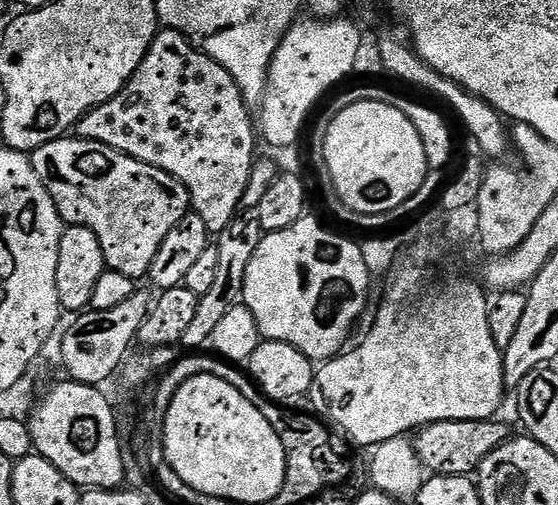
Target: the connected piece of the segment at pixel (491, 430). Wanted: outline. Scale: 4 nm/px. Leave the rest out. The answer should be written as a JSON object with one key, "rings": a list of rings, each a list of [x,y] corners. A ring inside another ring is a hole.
{"rings":[[[502,418],[494,419],[458,419],[457,421],[441,421],[440,423],[431,423],[422,428],[414,436],[413,442],[417,449],[417,457],[426,465],[428,472],[437,475],[466,475],[478,472],[479,466],[483,464],[483,459],[493,453],[501,444],[506,443],[512,438],[513,431],[507,423],[502,423]]]}

